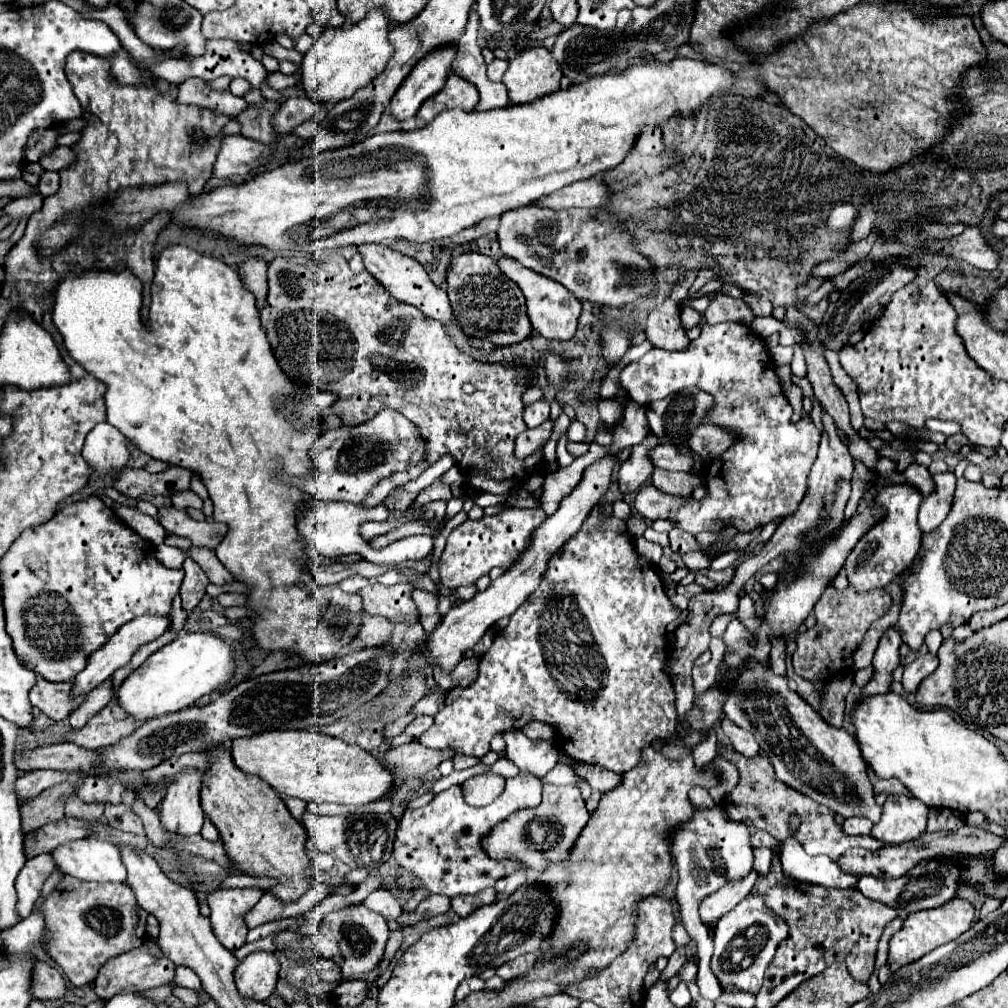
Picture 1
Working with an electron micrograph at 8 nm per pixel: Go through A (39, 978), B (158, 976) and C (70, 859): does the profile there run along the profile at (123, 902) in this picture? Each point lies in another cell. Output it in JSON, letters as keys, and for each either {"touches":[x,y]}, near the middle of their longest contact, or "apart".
{"A":{"touches":[65,978]},"B":{"touches":[119,955]},"C":{"touches":[95,881]}}

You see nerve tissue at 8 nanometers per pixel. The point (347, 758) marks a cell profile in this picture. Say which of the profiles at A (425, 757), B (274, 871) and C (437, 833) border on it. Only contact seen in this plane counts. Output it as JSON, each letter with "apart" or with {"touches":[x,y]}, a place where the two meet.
{"A":{"touches":[393,773]},"B":{"touches":[253,774]},"C":"apart"}

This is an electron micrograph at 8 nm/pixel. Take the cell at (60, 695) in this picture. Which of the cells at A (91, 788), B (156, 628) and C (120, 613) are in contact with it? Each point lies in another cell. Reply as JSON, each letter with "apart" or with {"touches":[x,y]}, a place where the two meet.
{"A":"apart","B":{"touches":[76,693]},"C":{"touches":[53,681]}}

